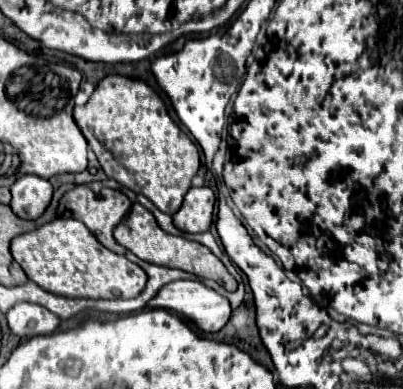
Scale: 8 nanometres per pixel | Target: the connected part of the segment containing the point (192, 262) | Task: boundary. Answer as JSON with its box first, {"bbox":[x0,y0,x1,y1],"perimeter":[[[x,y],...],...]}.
{"bbox":[115,203,237,291],"perimeter":[[[133,203],[131,211],[125,215],[125,219],[115,227],[115,239],[127,249],[131,251],[133,255],[137,255],[139,259],[145,259],[149,263],[157,263],[157,265],[163,265],[163,267],[177,267],[177,269],[183,269],[187,273],[193,273],[201,279],[213,279],[217,283],[221,283],[227,291],[235,291],[237,289],[237,281],[231,277],[231,273],[225,269],[225,265],[207,249],[203,247],[201,243],[195,243],[195,241],[189,241],[185,237],[175,237],[175,235],[169,235],[165,233],[155,217],[139,203]]]}

